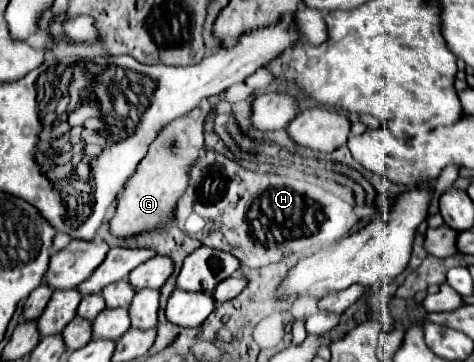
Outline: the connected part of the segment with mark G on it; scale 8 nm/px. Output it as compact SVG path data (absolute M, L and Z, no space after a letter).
M179 117L163 131L159 137L153 141L149 147L149 153L145 159L139 163L135 175L129 179L125 193L121 195L117 203L117 213L111 219L111 233L117 237L127 237L135 235L141 231L155 229L159 225L165 225L179 201L179 197L187 189L187 167L193 165L203 149L203 121L205 117L191 119L191 117Z

